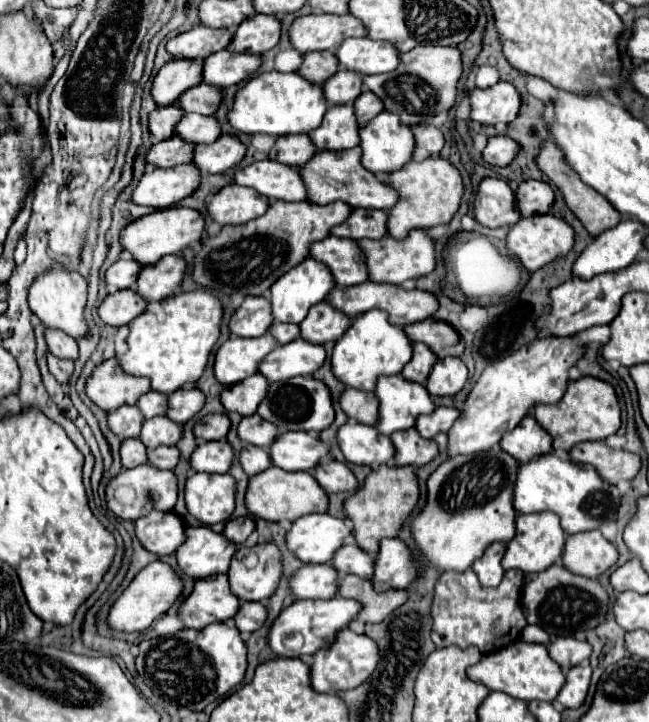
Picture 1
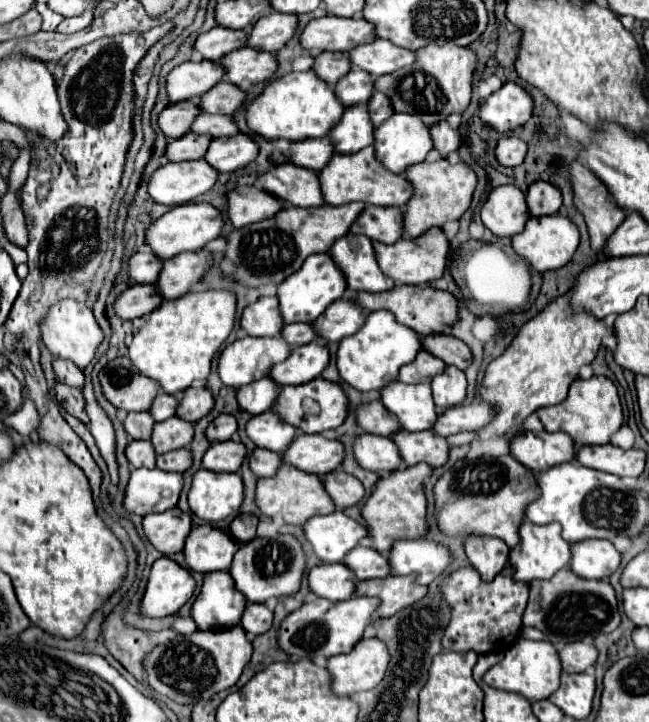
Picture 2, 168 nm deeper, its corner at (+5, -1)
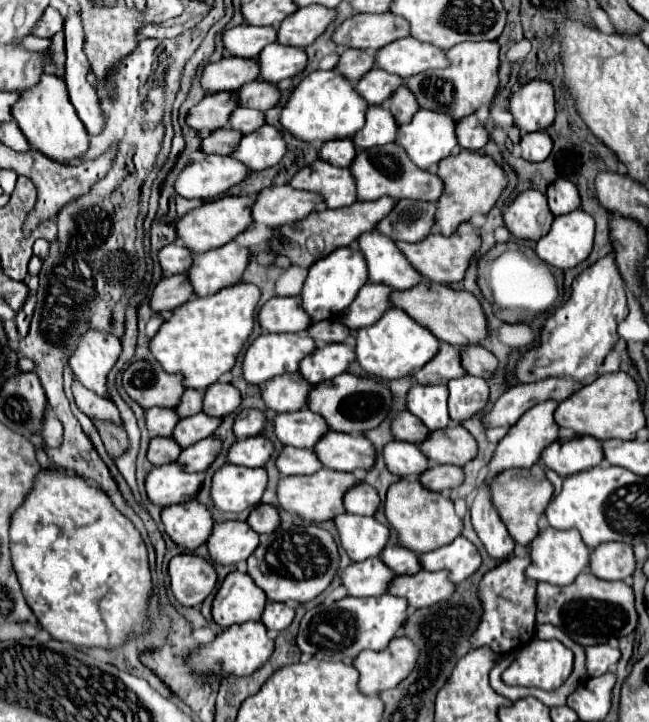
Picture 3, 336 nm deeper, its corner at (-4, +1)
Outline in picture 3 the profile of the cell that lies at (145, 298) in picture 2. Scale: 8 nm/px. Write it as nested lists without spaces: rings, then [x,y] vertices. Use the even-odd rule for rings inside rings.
[[[171,275],[171,277],[163,277],[151,297],[151,309],[153,311],[165,311],[165,309],[175,309],[183,303],[187,303],[189,299],[193,299],[193,287],[189,285],[189,279],[183,275]]]

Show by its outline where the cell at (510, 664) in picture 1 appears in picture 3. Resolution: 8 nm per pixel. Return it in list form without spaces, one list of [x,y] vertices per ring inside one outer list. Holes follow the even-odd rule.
[[[533,639],[531,643],[527,643],[525,647],[519,649],[519,653],[515,655],[513,663],[503,671],[501,679],[507,685],[523,685],[523,687],[539,687],[545,691],[557,689],[563,685],[563,681],[571,675],[573,671],[573,651],[567,649],[561,641],[551,639],[551,641],[541,641],[541,639]]]

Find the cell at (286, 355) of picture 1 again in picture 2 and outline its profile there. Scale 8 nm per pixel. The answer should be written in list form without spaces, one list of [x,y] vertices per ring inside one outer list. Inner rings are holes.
[[[320,341],[292,349],[290,357],[284,363],[276,363],[270,371],[270,379],[278,385],[302,385],[316,379],[328,365],[330,353]]]

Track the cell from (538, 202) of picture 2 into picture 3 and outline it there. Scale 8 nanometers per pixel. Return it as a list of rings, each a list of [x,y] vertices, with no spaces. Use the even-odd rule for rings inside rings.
[[[557,179],[555,183],[549,185],[547,199],[549,199],[549,207],[551,207],[553,215],[571,213],[573,209],[579,209],[579,205],[581,205],[577,187],[565,179]]]

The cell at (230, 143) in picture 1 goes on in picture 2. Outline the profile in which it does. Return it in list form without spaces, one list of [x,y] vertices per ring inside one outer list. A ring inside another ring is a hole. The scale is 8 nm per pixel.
[[[234,135],[234,137],[220,137],[214,139],[204,155],[204,161],[212,165],[218,173],[236,171],[258,155],[258,145],[248,135]]]

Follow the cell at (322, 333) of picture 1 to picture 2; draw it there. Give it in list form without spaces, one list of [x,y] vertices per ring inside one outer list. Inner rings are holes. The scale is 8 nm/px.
[[[344,297],[334,301],[324,311],[324,315],[320,315],[320,319],[316,319],[316,323],[310,323],[310,325],[322,341],[340,341],[348,335],[354,335],[362,327],[364,317],[366,317],[366,311],[356,307],[352,299]]]

